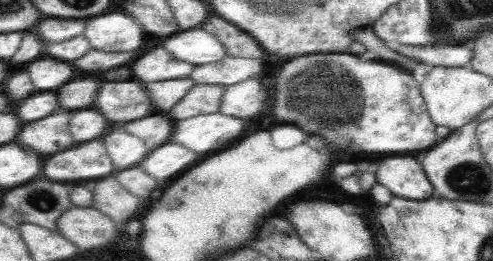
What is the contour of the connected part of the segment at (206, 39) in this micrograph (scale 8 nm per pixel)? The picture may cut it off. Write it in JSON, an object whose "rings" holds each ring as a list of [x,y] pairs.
{"rings":[[[203,29],[179,30],[165,43],[159,43],[177,61],[191,65],[215,63],[226,57],[223,45]]]}

